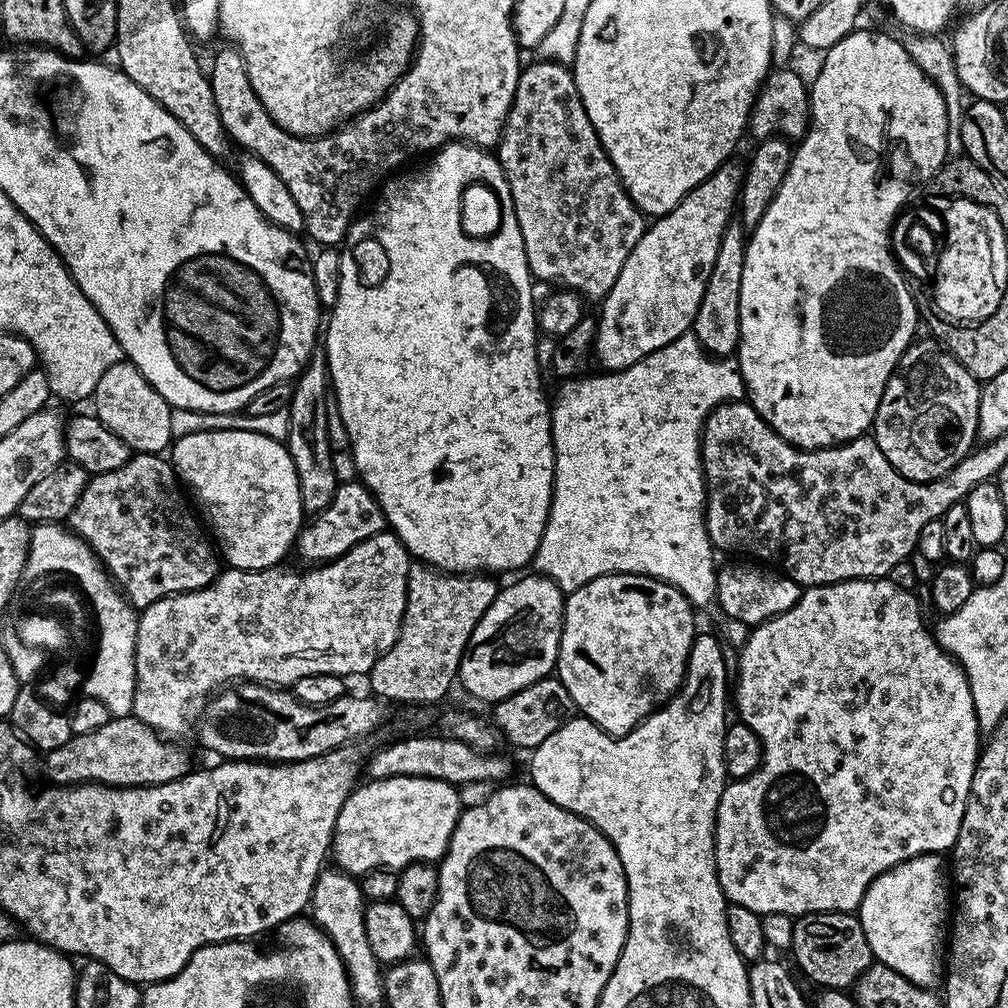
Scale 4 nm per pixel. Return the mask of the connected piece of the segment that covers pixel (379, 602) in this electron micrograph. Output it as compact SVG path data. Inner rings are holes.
M385 530L358 542L337 560L329 560L309 567L307 569L309 572L287 572L284 566L251 572L228 566L221 571L214 582L210 582L204 588L193 592L178 592L154 602L139 613L136 622L136 689L132 715L146 722L146 726L150 726L165 738L180 738L176 736L186 735L188 727L192 724L192 704L198 703L204 695L207 697L215 693L221 686L231 685L228 684L231 680L257 680L260 684L268 684L267 686L290 686L298 682L298 678L306 678L306 674L334 674L345 678L360 675L363 677L372 671L374 662L378 662L378 658L382 658L382 654L386 654L386 650L390 650L390 646L394 646L398 638L400 623L406 610L409 563L410 557L404 543L399 540L395 532Z

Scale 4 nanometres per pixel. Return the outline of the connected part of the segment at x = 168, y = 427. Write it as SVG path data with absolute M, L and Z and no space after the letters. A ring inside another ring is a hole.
M121 362L110 366L102 374L94 393L96 408L94 415L102 421L122 442L128 444L133 453L150 452L160 454L174 440L174 409L168 404L144 375L131 362ZM164 448L164 449L163 449Z

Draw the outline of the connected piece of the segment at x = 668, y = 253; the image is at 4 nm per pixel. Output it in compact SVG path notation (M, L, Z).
M724 163L713 176L707 176L697 188L686 194L686 198L682 198L682 202L678 202L678 206L674 206L674 210L655 217L650 226L645 227L642 238L638 238L638 246L630 250L630 258L626 258L626 266L622 266L618 274L618 282L614 282L599 305L594 360L596 358L604 372L621 372L634 366L634 362L662 350L662 346L674 342L691 329L710 278L710 270L714 270L714 258L718 258L722 234L726 226L733 223L738 208L744 168L732 163Z

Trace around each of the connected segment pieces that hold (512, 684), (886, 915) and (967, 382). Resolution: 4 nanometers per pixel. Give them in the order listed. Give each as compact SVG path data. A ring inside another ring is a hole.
M531 575L497 593L463 652L459 683L468 693L489 704L549 677L556 666L566 596L552 579Z
M931 852L925 856L915 856L882 872L878 878L874 878L874 882L870 882L858 915L866 942L870 942L870 950L879 963L898 970L902 978L919 988L935 989L941 983L946 972L946 933L950 928L950 876L943 855Z
M917 339L902 354L900 363L886 382L870 429L888 461L906 478L921 482L947 476L948 471L973 450L980 431L978 406L982 387L981 381L975 380L935 339L927 339Z

